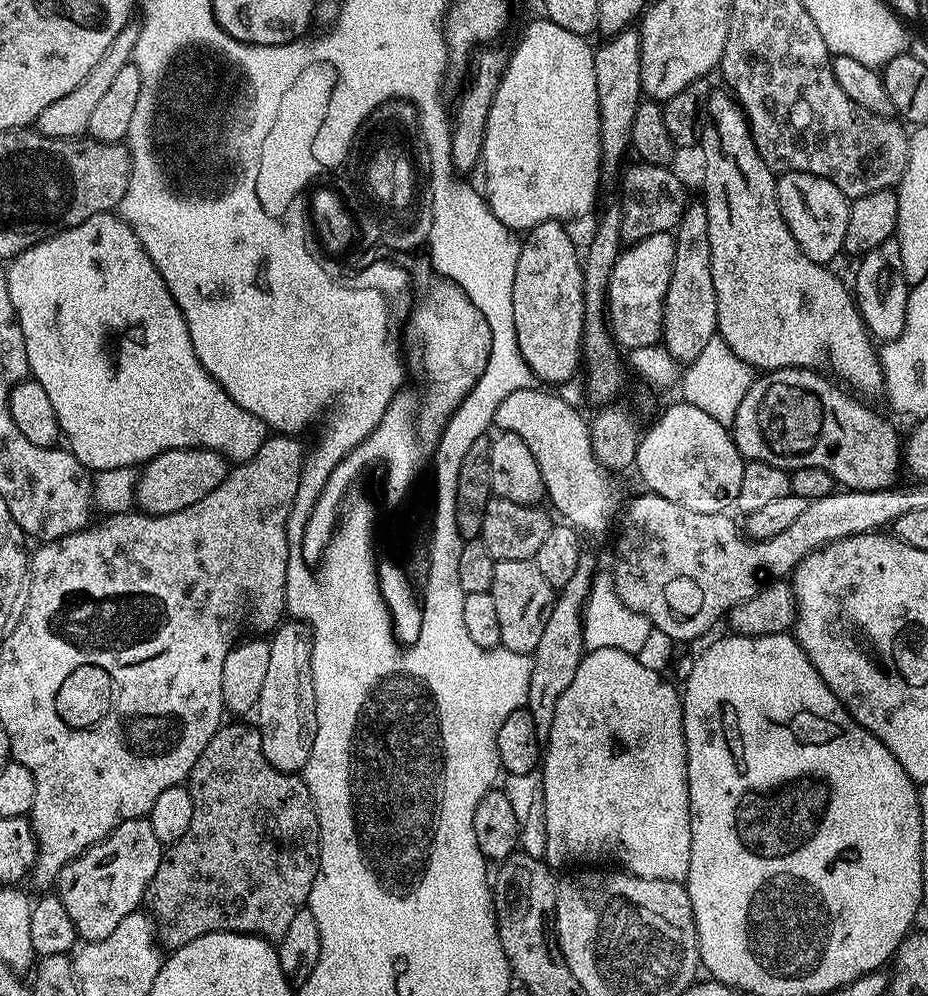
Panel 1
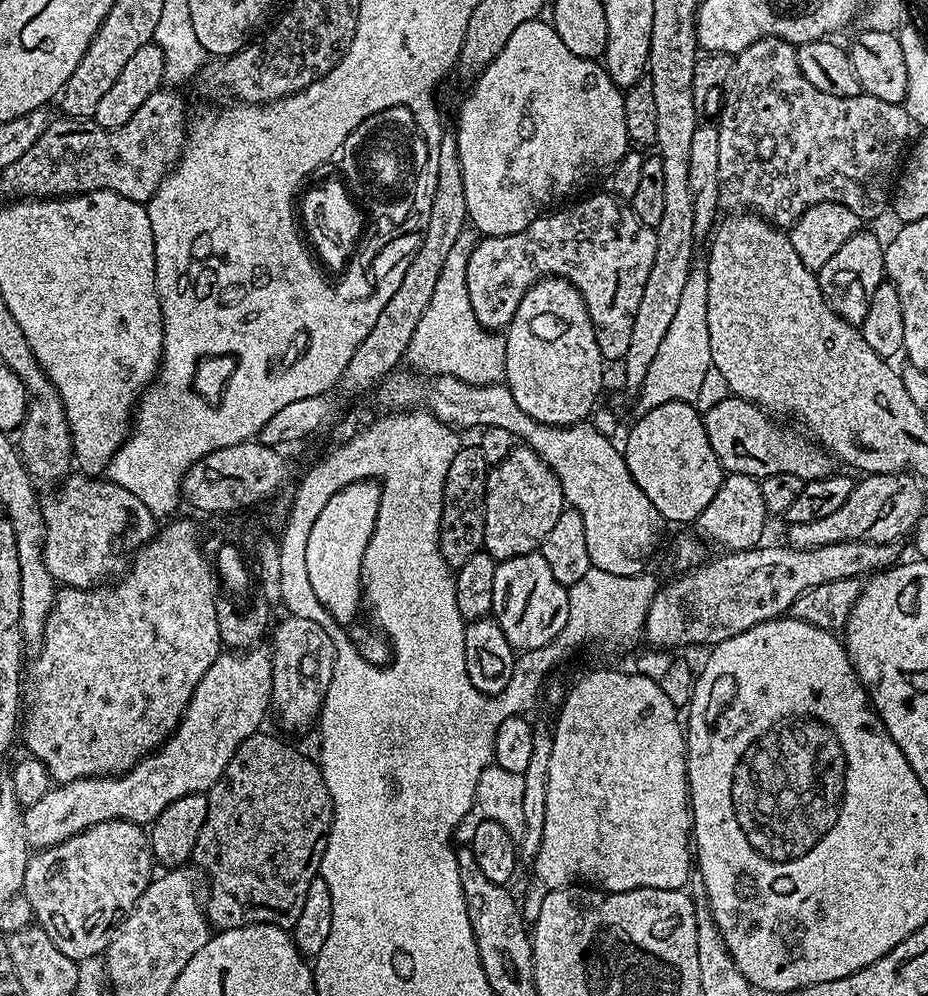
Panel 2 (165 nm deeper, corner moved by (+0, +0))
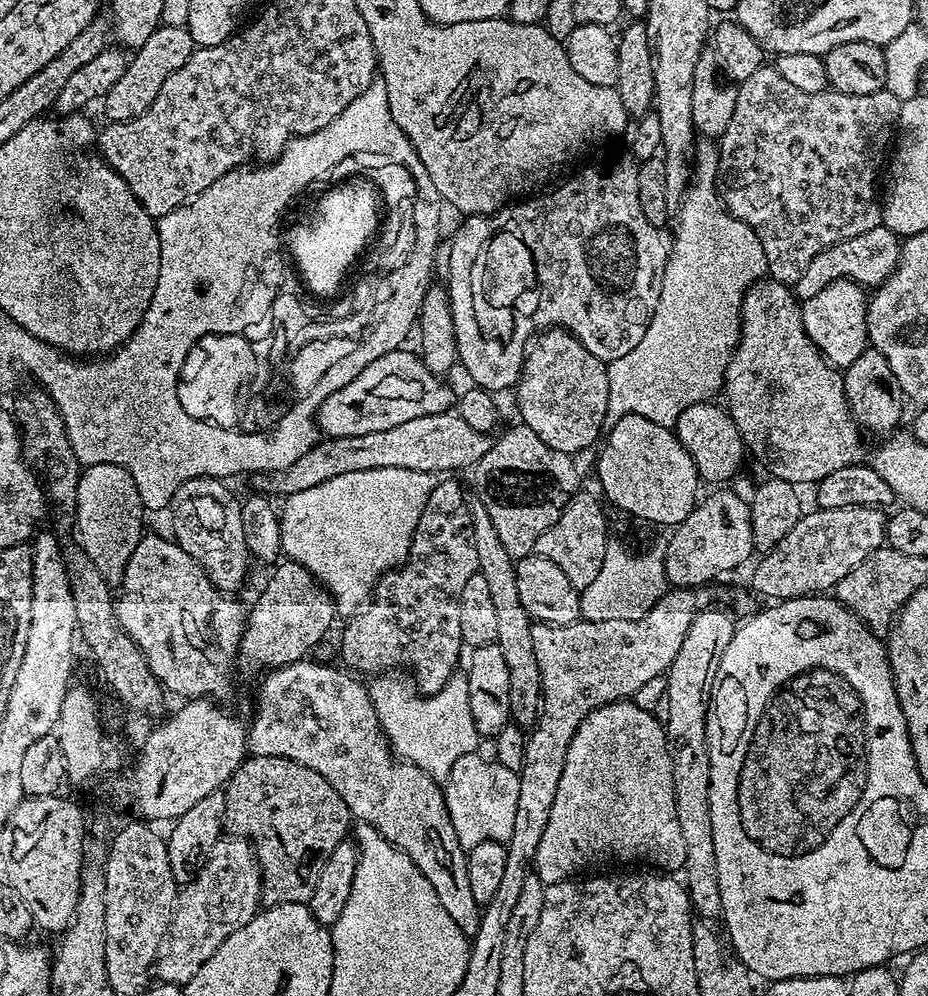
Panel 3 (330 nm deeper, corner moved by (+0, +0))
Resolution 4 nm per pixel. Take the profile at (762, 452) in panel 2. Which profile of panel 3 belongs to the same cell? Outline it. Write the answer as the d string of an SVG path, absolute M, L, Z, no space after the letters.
M705 402L686 406L682 414L678 414L674 425L676 437L682 442L684 449L690 454L696 472L701 481L708 486L724 486L727 480L736 476L736 471L746 460L746 449L742 442L742 434L738 434L738 426L734 426L732 417L716 402Z

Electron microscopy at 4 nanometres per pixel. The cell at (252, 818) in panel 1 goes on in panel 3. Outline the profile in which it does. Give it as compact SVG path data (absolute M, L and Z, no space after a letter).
M249 755L228 779L223 793L226 798L224 832L248 841L256 851L256 860L260 863L262 873L260 895L263 903L307 904L310 894L314 894L314 882L318 882L318 874L326 858L330 858L330 850L345 843L347 837L344 835L348 832L350 817L346 802L342 802L338 790L334 790L334 786L330 786L322 774L306 766L298 766L298 762Z

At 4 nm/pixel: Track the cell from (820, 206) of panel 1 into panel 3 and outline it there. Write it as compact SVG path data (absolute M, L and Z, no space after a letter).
M878 227L874 230L866 230L866 234L858 234L858 238L846 238L846 242L838 242L810 262L806 270L802 270L802 278L794 285L794 292L801 301L814 298L814 294L826 290L830 282L839 280L853 280L855 284L861 286L879 286L898 266L900 257L901 237L894 235L889 228Z

